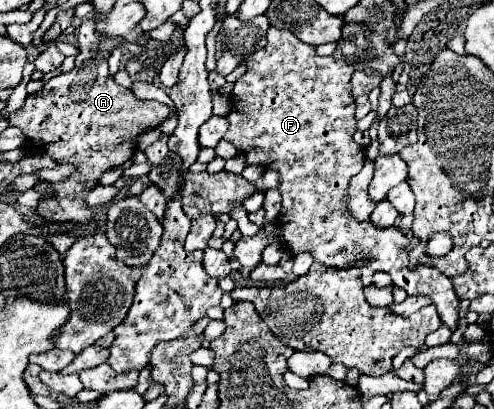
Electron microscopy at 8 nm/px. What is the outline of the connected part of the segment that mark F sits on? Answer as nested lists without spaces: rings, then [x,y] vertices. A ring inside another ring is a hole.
[[[271,27],[269,33],[267,33],[267,47],[265,49],[259,49],[257,53],[245,57],[241,63],[245,63],[247,71],[235,81],[235,87],[233,87],[233,101],[231,101],[231,113],[225,117],[229,121],[229,131],[225,133],[225,141],[229,141],[231,145],[235,145],[235,149],[239,153],[245,155],[245,165],[259,165],[259,167],[265,167],[265,169],[273,169],[279,173],[279,193],[283,197],[283,211],[279,215],[279,227],[281,227],[281,237],[283,237],[283,243],[287,245],[287,249],[293,253],[293,255],[299,255],[299,253],[311,253],[313,259],[317,263],[323,263],[327,267],[365,267],[365,265],[373,265],[373,271],[385,271],[391,275],[393,279],[393,285],[401,287],[407,291],[407,295],[429,295],[431,297],[431,303],[437,307],[439,311],[439,317],[443,321],[445,327],[449,327],[451,331],[457,331],[457,321],[459,321],[459,297],[457,293],[453,293],[453,283],[449,277],[445,277],[443,273],[439,273],[437,269],[433,267],[417,267],[415,271],[409,271],[407,269],[407,237],[399,231],[399,229],[379,229],[375,227],[371,221],[357,221],[355,217],[349,215],[347,211],[347,187],[349,187],[349,181],[353,175],[357,175],[361,171],[361,165],[365,161],[365,151],[359,143],[355,143],[353,139],[353,133],[357,131],[357,119],[355,119],[355,97],[351,95],[351,75],[355,71],[353,65],[349,65],[347,61],[343,59],[335,59],[335,57],[319,57],[315,53],[315,47],[311,45],[305,45],[301,43],[293,33],[289,31],[281,31],[277,27]]]

